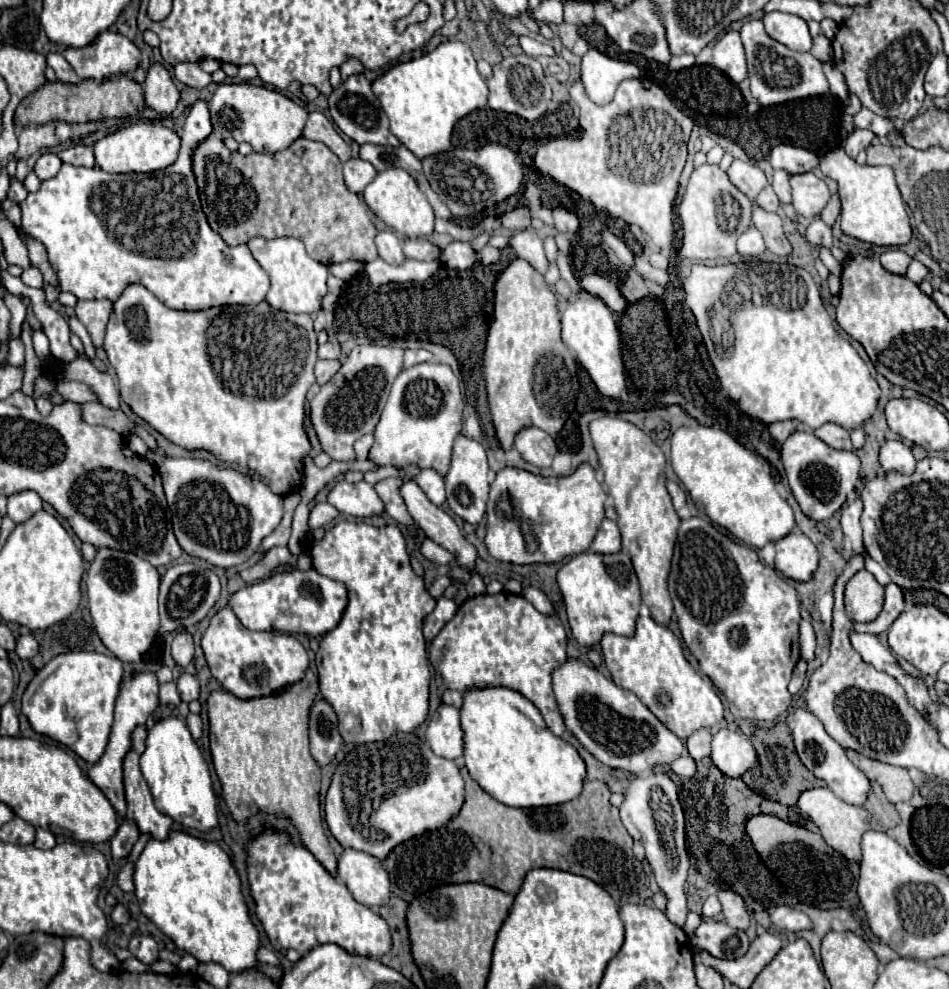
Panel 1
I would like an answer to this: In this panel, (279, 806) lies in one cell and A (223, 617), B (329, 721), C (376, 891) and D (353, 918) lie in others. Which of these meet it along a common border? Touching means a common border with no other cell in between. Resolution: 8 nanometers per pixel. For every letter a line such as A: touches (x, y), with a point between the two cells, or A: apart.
A: touches (263, 694)
B: touches (308, 735)
C: touches (336, 866)
D: touches (317, 859)

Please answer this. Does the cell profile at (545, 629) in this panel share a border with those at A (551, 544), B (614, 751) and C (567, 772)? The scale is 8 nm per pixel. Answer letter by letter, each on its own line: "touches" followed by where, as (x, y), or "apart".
A: apart
B: touches (554, 693)
C: touches (525, 697)

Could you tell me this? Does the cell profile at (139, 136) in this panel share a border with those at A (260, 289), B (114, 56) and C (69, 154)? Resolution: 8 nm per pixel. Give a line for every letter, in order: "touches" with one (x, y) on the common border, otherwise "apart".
A: touches (141, 172)
B: apart
C: touches (93, 155)

